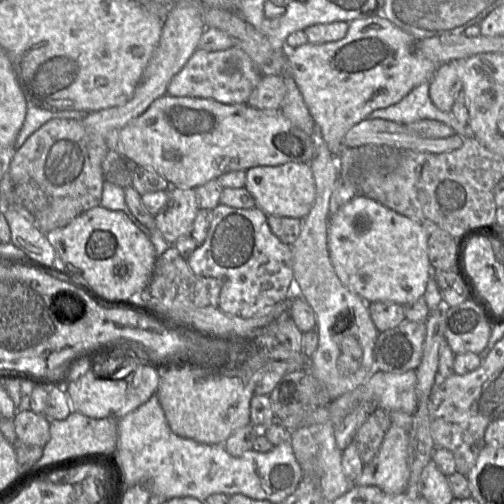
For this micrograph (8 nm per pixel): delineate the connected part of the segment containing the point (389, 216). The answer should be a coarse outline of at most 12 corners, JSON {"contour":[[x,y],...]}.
{"contour":[[355,195],[329,214],[328,250],[367,302],[412,303],[429,233]]}

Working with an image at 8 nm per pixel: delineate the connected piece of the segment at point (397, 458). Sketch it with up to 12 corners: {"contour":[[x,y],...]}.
{"contour":[[391,413],[391,426],[355,485],[405,493],[413,415]]}

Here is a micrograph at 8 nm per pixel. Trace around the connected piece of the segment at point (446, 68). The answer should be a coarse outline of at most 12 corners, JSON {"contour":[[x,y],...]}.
{"contour":[[457,61],[439,65],[430,81],[429,96],[450,112],[463,84]]}

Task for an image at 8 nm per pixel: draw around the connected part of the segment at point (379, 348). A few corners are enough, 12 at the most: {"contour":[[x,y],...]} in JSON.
{"contour":[[424,322],[380,332],[375,370],[403,373],[422,359]]}

